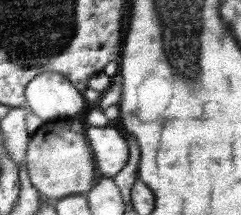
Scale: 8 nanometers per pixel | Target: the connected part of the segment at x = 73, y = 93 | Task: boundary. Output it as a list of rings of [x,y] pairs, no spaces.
[[[56,72],[38,75],[29,84],[27,96],[29,99],[29,107],[32,109],[32,112],[37,113],[43,119],[43,123],[46,123],[46,121],[58,121],[58,119],[76,117],[86,107],[86,101],[82,97],[82,93],[76,89],[75,84],[67,76]]]

